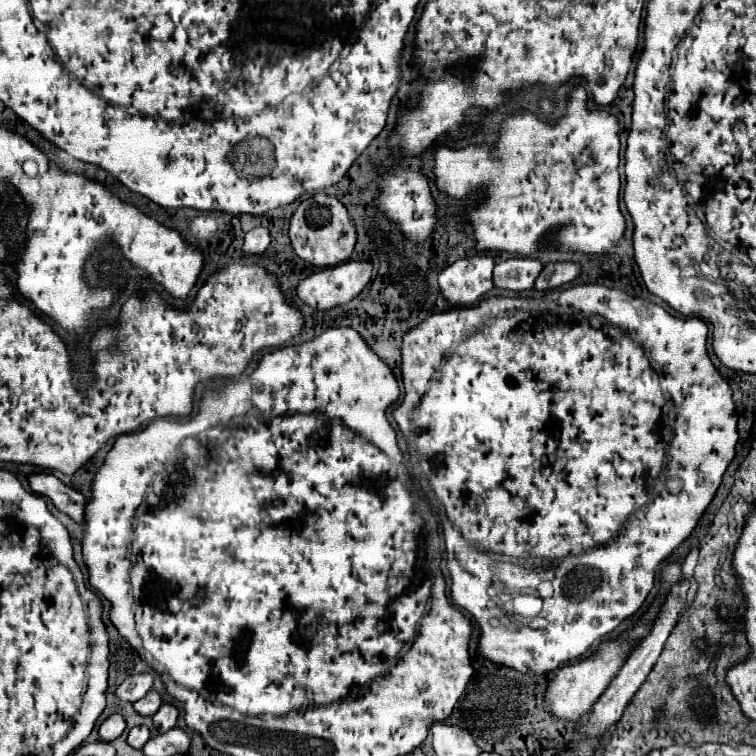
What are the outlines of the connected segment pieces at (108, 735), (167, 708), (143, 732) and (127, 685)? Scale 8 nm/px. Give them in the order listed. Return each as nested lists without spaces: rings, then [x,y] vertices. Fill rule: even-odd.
[[[112,714],[110,718],[106,718],[102,722],[102,726],[98,728],[98,734],[100,734],[100,738],[104,742],[112,742],[112,740],[116,740],[124,732],[124,728],[126,728],[124,718],[120,714]]]
[[[162,704],[160,710],[152,716],[154,726],[156,726],[156,730],[160,734],[168,732],[170,728],[174,728],[176,726],[176,718],[178,718],[178,708],[174,704]]]
[[[136,726],[136,728],[132,728],[130,732],[128,732],[128,744],[132,746],[132,748],[136,748],[136,750],[142,750],[142,746],[148,742],[148,738],[150,738],[150,730],[146,728],[146,726]]]
[[[136,674],[136,676],[128,676],[118,688],[116,688],[116,698],[122,702],[130,702],[134,704],[136,700],[144,698],[150,688],[152,688],[152,676],[150,674]]]

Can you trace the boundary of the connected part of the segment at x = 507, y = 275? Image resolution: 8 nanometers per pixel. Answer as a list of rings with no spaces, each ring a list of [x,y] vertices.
[[[518,256],[496,264],[494,286],[510,292],[524,292],[534,286],[536,276],[542,270],[542,262],[532,256]]]

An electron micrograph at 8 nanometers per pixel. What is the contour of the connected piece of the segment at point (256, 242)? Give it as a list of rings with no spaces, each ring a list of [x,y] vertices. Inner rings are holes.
[[[258,226],[246,234],[242,250],[246,254],[262,254],[268,248],[268,244],[270,244],[270,232],[266,228]]]

